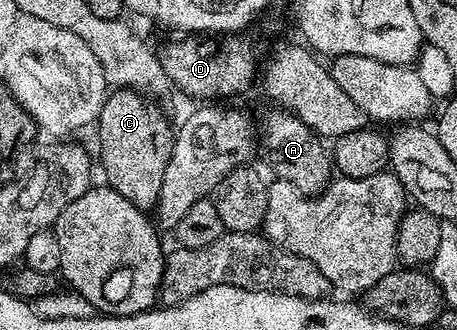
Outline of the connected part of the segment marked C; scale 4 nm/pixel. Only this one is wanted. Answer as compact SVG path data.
M115 88L107 92L96 122L98 157L102 160L105 184L143 211L153 210L158 204L164 167L168 167L176 132L175 126L170 126L165 115L150 101L153 100L137 89Z

